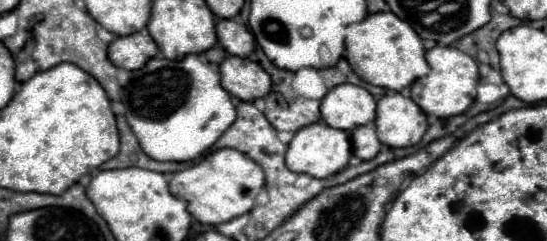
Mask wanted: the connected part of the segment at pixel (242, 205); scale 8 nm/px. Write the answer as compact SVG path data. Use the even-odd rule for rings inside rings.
M217 149L207 153L199 163L191 165L189 169L173 173L169 181L169 191L177 199L185 199L189 203L189 213L205 225L219 225L243 213L249 213L255 197L265 185L265 175L253 159L237 149Z

